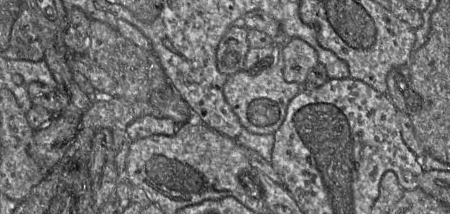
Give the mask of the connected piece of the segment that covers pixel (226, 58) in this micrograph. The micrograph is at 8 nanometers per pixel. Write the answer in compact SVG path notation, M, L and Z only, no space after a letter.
M242 22L230 26L216 50L218 70L226 76L244 70L243 66L249 48L248 28Z

